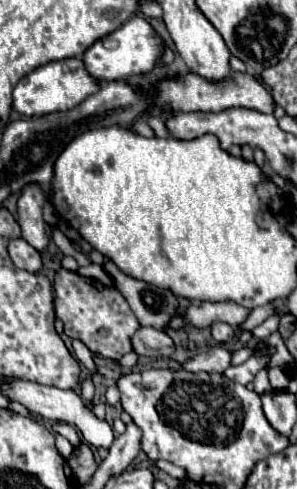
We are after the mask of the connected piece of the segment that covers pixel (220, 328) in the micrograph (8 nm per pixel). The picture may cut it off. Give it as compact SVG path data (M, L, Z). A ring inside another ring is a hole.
M217 322L217 324L211 326L211 334L217 342L229 342L229 340L235 338L235 328L225 324L225 322Z

